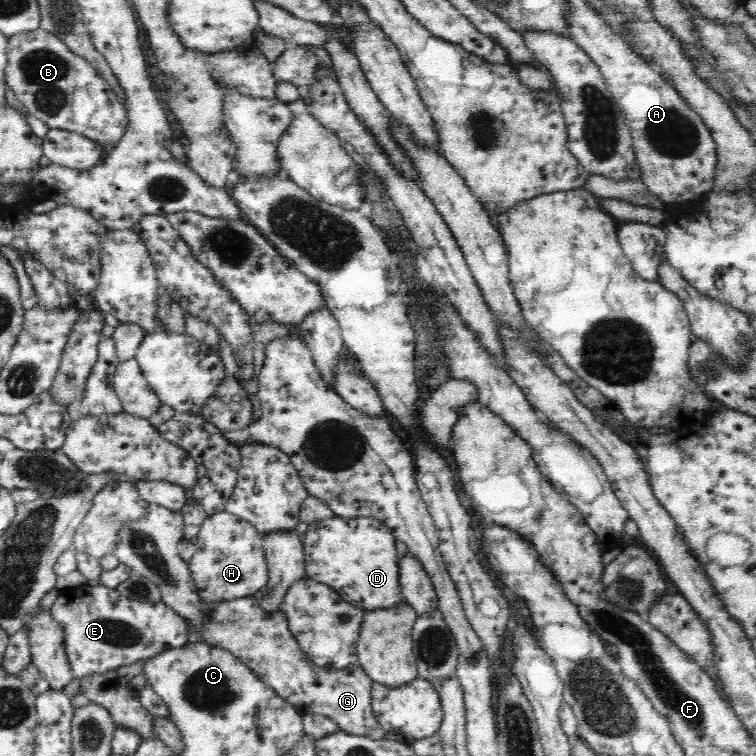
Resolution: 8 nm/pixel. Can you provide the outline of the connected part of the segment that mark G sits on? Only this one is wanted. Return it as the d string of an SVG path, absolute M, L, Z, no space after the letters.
M149 503L144 518L128 522L118 530L118 546L114 554L120 563L158 585L161 602L185 617L189 623L190 642L204 642L229 650L270 686L278 697L298 709L301 715L321 714L336 721L338 729L344 733L382 739L381 725L372 712L371 691L374 683L359 663L344 670L316 667L289 631L287 616L282 611L266 613L260 605L259 596L222 601L212 606L212 612L208 612L208 603L202 601L197 592L188 563L178 554L183 530L181 511Z

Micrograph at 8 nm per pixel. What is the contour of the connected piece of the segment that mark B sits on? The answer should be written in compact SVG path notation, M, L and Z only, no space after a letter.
M42 27L11 36L7 55L6 86L15 92L18 101L50 129L69 130L99 144L103 153L98 164L104 162L128 124L125 106L112 85L85 58L74 54L62 39Z

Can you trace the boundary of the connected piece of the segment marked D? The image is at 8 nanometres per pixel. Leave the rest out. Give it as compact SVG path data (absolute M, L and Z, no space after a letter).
M334 515L311 522L304 534L305 576L331 586L346 602L364 610L390 608L405 601L399 581L395 536L381 520Z

